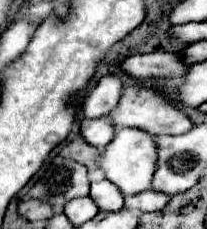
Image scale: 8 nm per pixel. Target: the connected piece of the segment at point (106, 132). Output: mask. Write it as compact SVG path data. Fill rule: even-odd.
M102 115L102 119L84 119L80 127L80 135L94 147L104 149L106 143L112 141L116 127L108 123L108 115Z

